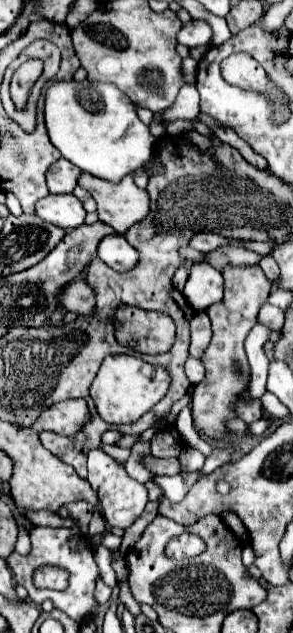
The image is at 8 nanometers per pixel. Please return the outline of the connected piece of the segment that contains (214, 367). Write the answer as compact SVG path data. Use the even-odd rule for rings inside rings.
M258 265L254 267L226 267L222 271L224 278L224 296L220 303L206 309L212 321L212 343L202 355L202 363L206 367L206 377L196 385L192 395L192 419L194 429L208 439L226 439L228 421L236 419L236 403L248 397L250 383L250 365L244 353L244 339L252 325L256 323L260 307L266 303L272 283L264 277Z

